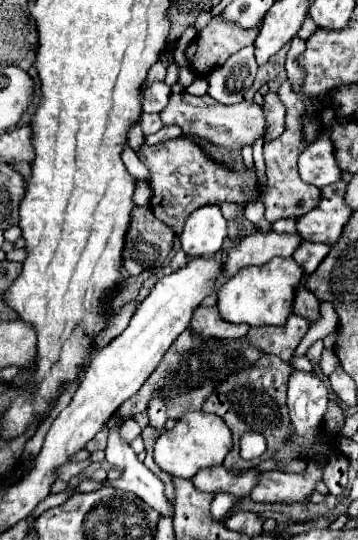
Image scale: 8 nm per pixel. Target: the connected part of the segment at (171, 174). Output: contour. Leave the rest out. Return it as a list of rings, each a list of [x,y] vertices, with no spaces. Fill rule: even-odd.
[[[182,136],[176,140],[168,140],[156,146],[142,146],[140,150],[142,162],[148,166],[152,178],[152,202],[150,208],[154,210],[156,218],[166,222],[176,234],[184,228],[186,218],[206,206],[206,204],[222,204],[222,202],[234,202],[240,206],[246,206],[248,202],[260,200],[262,188],[258,184],[256,168],[254,170],[230,170],[210,158],[206,150],[202,150],[194,140]]]

